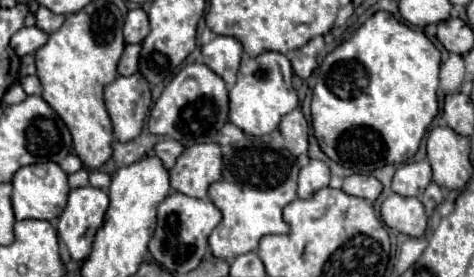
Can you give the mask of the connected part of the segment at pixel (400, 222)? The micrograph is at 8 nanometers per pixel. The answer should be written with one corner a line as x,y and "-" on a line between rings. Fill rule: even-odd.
394,193
382,201
380,215
382,221
398,233
422,237
426,231
426,213
416,197
402,197

